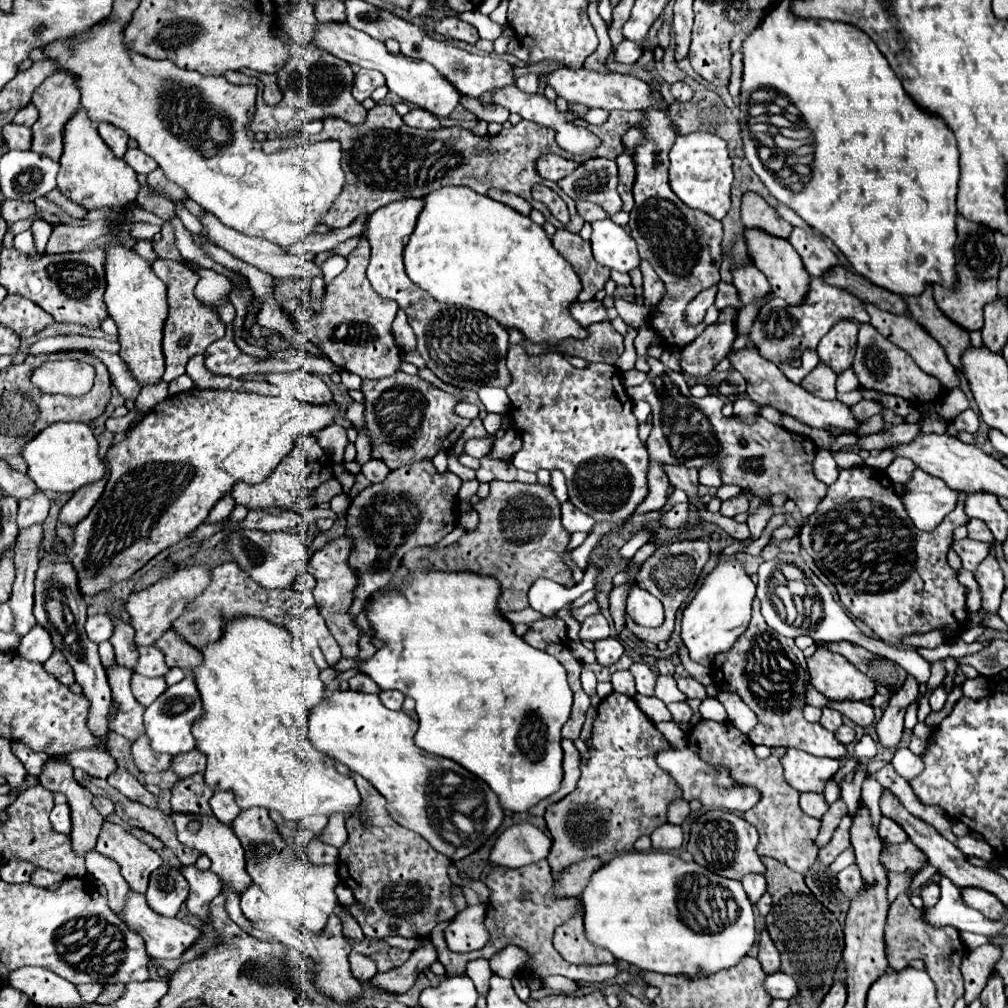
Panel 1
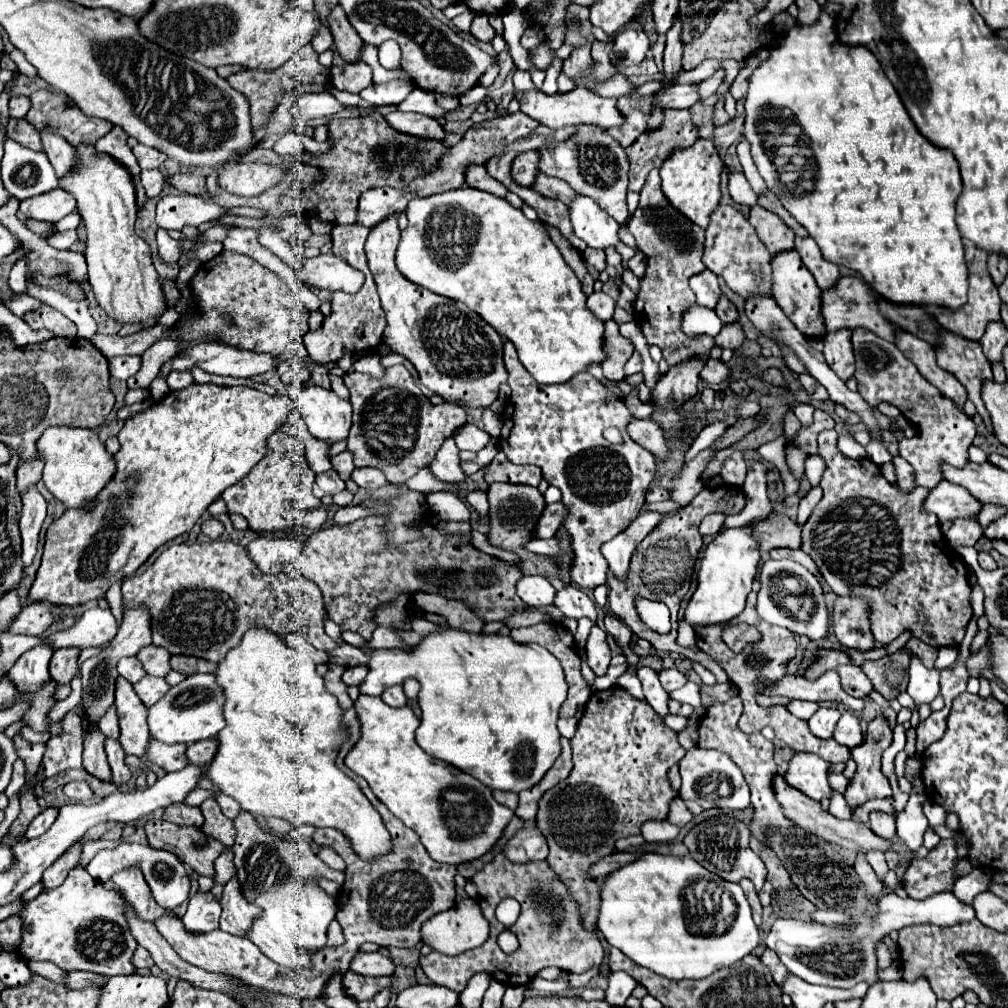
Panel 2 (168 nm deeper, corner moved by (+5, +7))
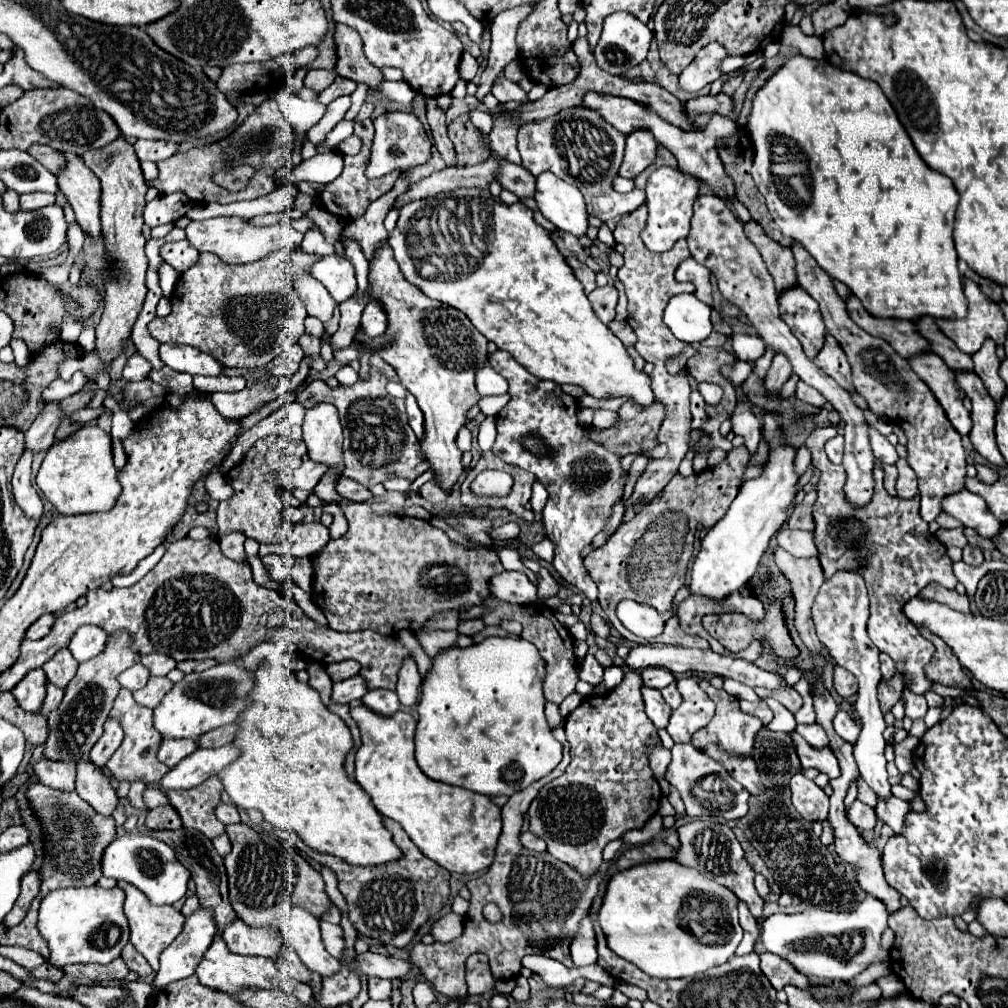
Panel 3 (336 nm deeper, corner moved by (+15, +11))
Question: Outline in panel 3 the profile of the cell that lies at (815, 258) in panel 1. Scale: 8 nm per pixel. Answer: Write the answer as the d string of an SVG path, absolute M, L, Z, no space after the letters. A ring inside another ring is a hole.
M799 242L791 246L795 256L795 272L803 290L807 290L821 306L821 316L827 332L841 344L847 360L853 368L853 386L867 400L869 408L879 416L889 418L893 424L901 426L907 436L907 462L919 478L921 492L921 516L925 522L933 522L941 512L941 498L949 492L963 488L965 478L965 450L961 434L955 432L953 424L945 416L945 410L929 390L929 386L917 378L909 368L909 362L901 358L885 340L875 338L861 330L845 310L843 298L835 292L831 276L805 252Z

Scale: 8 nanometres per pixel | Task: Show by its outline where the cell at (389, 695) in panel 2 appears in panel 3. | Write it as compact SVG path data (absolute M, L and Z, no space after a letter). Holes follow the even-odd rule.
M373 688L369 690L361 702L365 706L369 706L373 712L379 712L379 714L393 714L401 708L399 704L399 698L393 690L387 690L387 688Z

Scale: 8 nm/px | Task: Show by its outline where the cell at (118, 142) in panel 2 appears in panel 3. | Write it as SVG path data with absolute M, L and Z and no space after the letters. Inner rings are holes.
M117 138L111 144L89 150L83 154L85 164L91 168L91 172L101 180L101 224L105 234L107 252L117 260L113 272L107 272L105 280L105 310L101 314L101 322L97 326L97 340L95 348L99 350L103 362L109 366L109 362L123 350L125 338L131 334L133 320L137 318L137 312L141 310L141 304L145 300L145 238L141 234L143 226L143 208L145 208L145 192L147 186L143 182L139 160L133 152L133 146L125 138Z

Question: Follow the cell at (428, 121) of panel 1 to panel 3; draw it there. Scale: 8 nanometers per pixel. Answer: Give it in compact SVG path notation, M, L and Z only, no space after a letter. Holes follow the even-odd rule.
M385 112L373 120L375 124L375 140L373 140L373 152L367 168L369 178L379 178L395 168L407 170L409 166L425 164L431 156L431 140L419 122L415 114L409 112Z

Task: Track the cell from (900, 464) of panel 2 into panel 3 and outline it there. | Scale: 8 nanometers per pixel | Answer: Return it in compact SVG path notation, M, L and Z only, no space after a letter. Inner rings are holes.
M899 458L897 460L897 470L899 470L899 476L897 476L897 496L901 498L909 498L909 496L915 496L919 490L917 490L917 476L915 472L911 470L911 466L907 464L905 458Z

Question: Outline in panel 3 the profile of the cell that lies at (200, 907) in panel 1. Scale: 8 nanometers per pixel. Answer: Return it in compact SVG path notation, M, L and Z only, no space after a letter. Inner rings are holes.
M199 906L191 916L185 916L181 934L161 954L161 968L153 982L155 990L165 988L165 984L173 980L195 974L195 966L199 964L205 948L209 948L215 932L217 924L211 908Z

